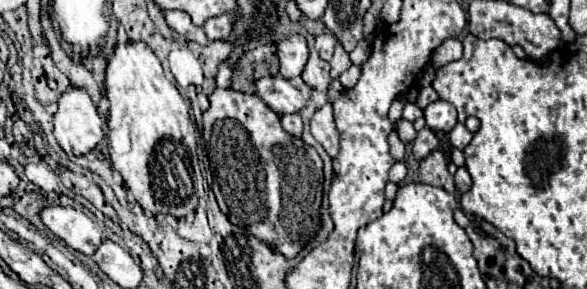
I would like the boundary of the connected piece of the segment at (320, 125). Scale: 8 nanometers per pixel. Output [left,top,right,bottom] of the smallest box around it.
[311,104,339,158]

